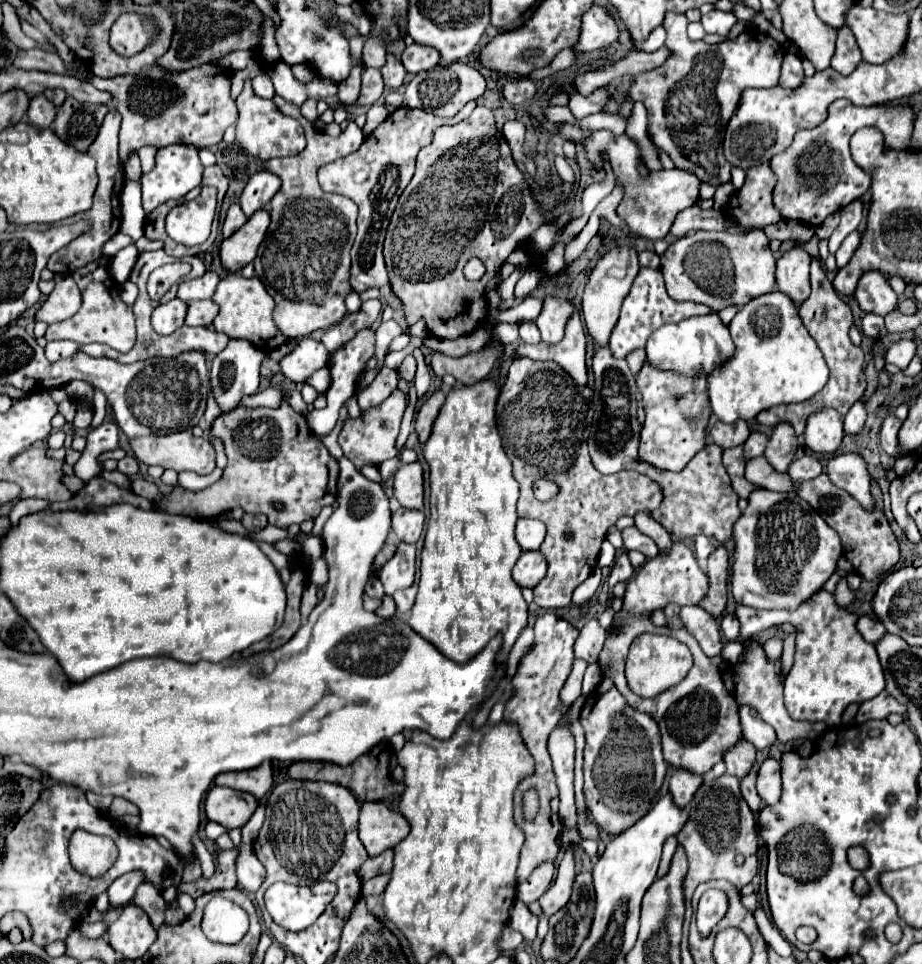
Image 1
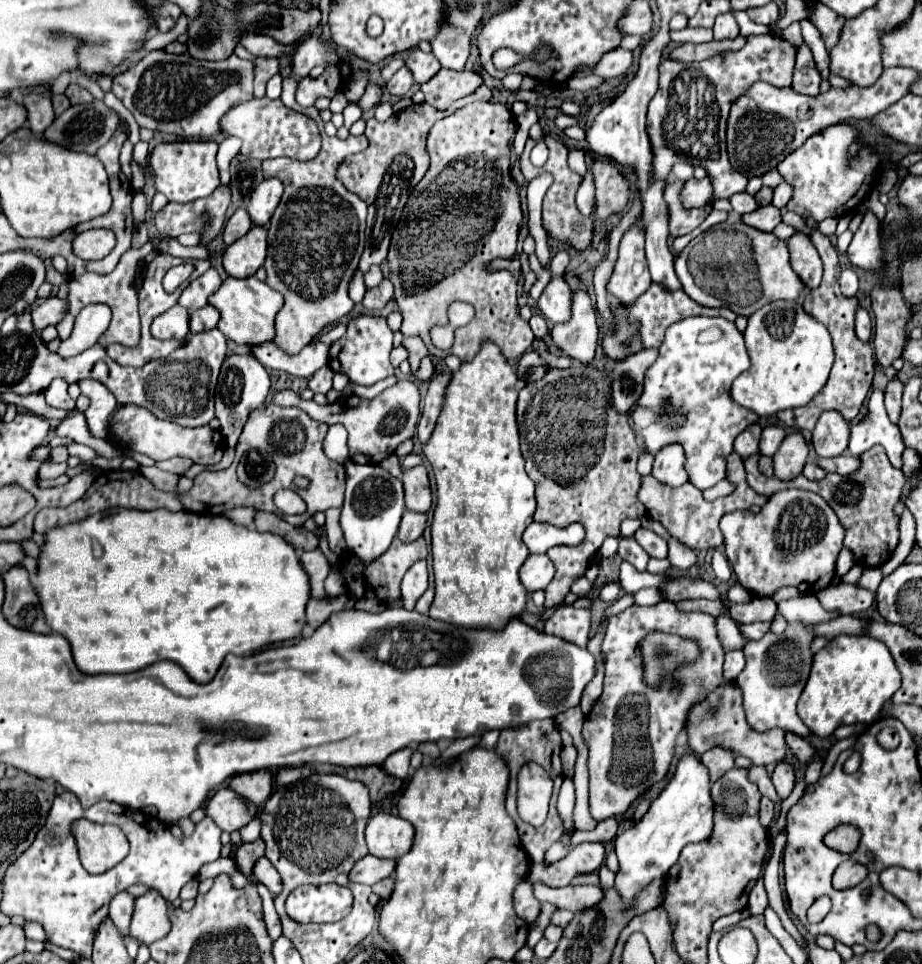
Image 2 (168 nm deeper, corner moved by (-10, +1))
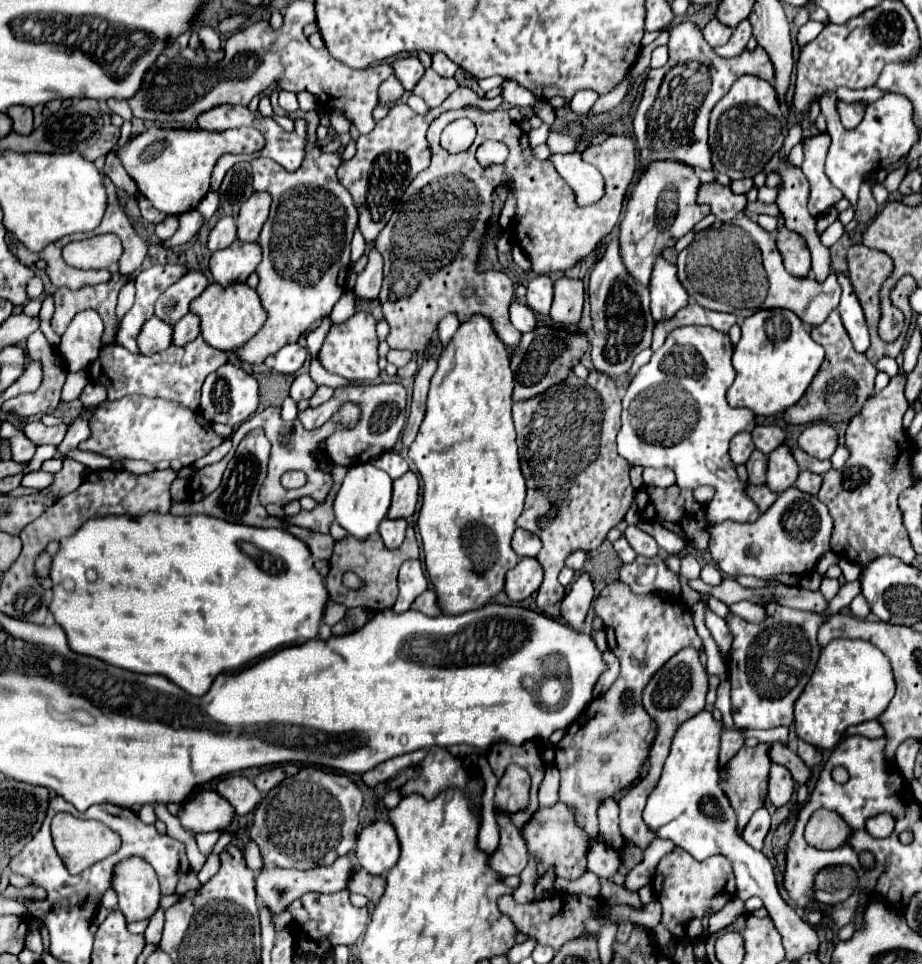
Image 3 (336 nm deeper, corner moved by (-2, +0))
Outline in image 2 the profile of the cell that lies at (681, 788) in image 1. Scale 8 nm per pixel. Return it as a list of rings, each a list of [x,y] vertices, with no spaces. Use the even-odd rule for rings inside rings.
[[[713,747],[701,755],[701,761],[705,761],[709,775],[713,777],[713,783],[715,783],[729,769],[735,767],[735,753],[731,749],[725,749],[725,747]]]

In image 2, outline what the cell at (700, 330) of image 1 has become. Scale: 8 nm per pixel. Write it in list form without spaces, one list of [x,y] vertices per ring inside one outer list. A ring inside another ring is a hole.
[[[687,317],[675,325],[671,325],[665,333],[665,341],[659,347],[657,361],[645,373],[643,393],[635,403],[635,421],[633,433],[641,441],[641,451],[655,455],[659,449],[667,445],[681,445],[685,451],[685,471],[689,475],[689,483],[697,489],[709,489],[715,483],[725,479],[727,457],[733,453],[735,437],[745,431],[749,425],[757,423],[757,413],[743,409],[731,399],[731,383],[749,369],[749,357],[745,351],[743,335],[735,327],[735,323],[713,317]]]

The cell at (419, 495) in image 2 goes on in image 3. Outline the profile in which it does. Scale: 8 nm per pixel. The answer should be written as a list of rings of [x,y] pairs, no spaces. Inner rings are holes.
[[[405,472],[401,478],[393,480],[393,502],[389,508],[389,518],[411,518],[419,502],[419,478],[415,472]]]

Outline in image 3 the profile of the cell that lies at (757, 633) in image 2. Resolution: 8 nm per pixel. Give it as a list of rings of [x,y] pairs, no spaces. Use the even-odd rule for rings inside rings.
[[[707,610],[707,616],[705,616],[705,624],[713,636],[713,640],[717,642],[717,646],[721,648],[721,652],[729,652],[731,648],[731,642],[733,642],[733,636],[729,634],[729,626],[723,618],[719,618],[717,614],[713,614],[711,610]]]

